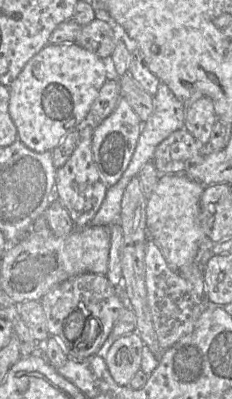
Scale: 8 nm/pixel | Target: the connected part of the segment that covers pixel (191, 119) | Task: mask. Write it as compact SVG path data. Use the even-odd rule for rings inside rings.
M202 97L186 107L184 128L206 146L216 120L212 100Z

